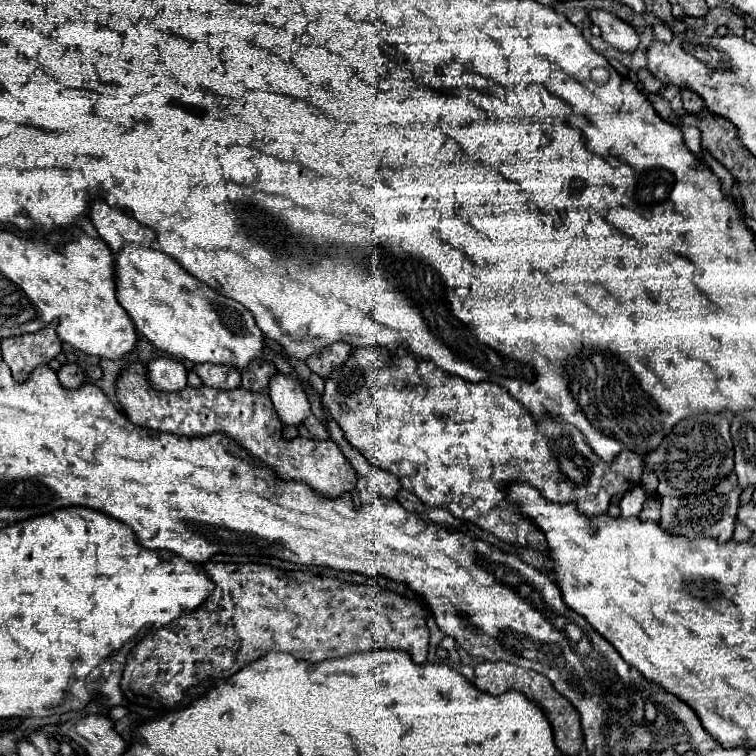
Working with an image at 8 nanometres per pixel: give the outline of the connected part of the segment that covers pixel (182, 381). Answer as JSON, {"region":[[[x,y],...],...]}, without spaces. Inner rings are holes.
{"region":[[[155,358],[147,364],[147,382],[159,392],[181,392],[187,386],[187,370],[179,360]]]}

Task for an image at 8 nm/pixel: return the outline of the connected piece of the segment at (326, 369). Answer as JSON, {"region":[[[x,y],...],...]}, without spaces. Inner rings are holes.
{"region":[[[337,342],[337,344],[333,344],[333,346],[325,348],[319,356],[309,358],[307,364],[309,364],[311,372],[319,374],[321,378],[329,378],[331,372],[333,372],[335,368],[339,368],[339,366],[351,356],[351,352],[353,352],[351,346],[347,346],[345,342]]]}

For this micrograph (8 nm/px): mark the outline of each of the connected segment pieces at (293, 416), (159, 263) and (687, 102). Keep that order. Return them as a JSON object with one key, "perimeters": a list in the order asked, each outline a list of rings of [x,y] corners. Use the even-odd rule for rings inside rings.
{"perimeters":[[[[283,374],[273,376],[269,396],[273,400],[279,420],[285,426],[299,426],[311,414],[311,404],[304,389],[300,382],[292,377]]],[[[93,202],[93,212],[89,214],[89,218],[113,252],[117,300],[133,318],[139,334],[143,334],[149,342],[153,342],[157,348],[171,354],[173,358],[187,360],[193,364],[213,362],[213,364],[231,366],[235,370],[245,370],[253,360],[261,358],[265,342],[263,342],[263,332],[257,328],[253,320],[253,314],[247,308],[243,308],[239,302],[229,300],[227,296],[209,288],[205,282],[191,276],[175,258],[167,256],[161,250],[155,250],[153,242],[157,240],[157,234],[153,230],[129,218],[125,212],[105,206],[105,202]]],[[[683,90],[683,92],[681,92],[681,96],[683,96],[683,108],[685,108],[689,114],[699,114],[699,112],[705,108],[703,98],[701,98],[701,96],[697,96],[695,92]]]]}

